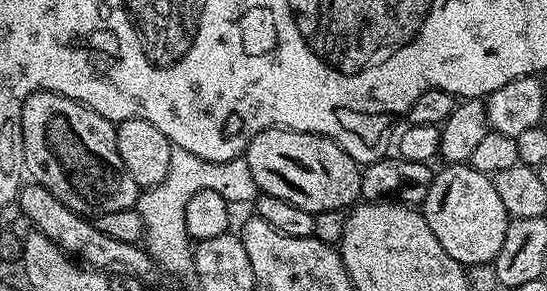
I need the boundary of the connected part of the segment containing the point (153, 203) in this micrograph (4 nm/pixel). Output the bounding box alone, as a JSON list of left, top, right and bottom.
[135,147,259,275]

